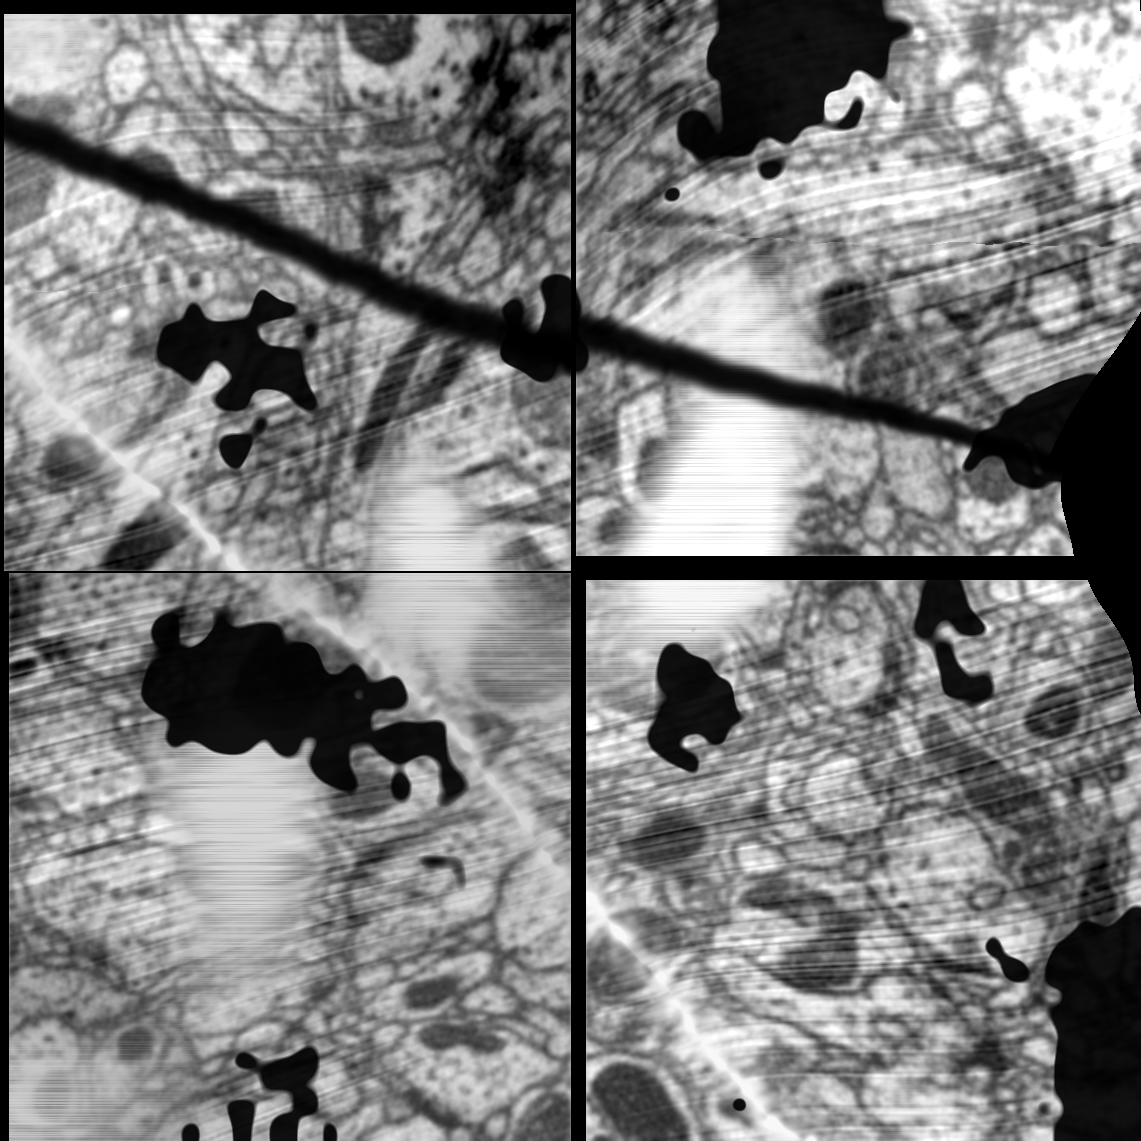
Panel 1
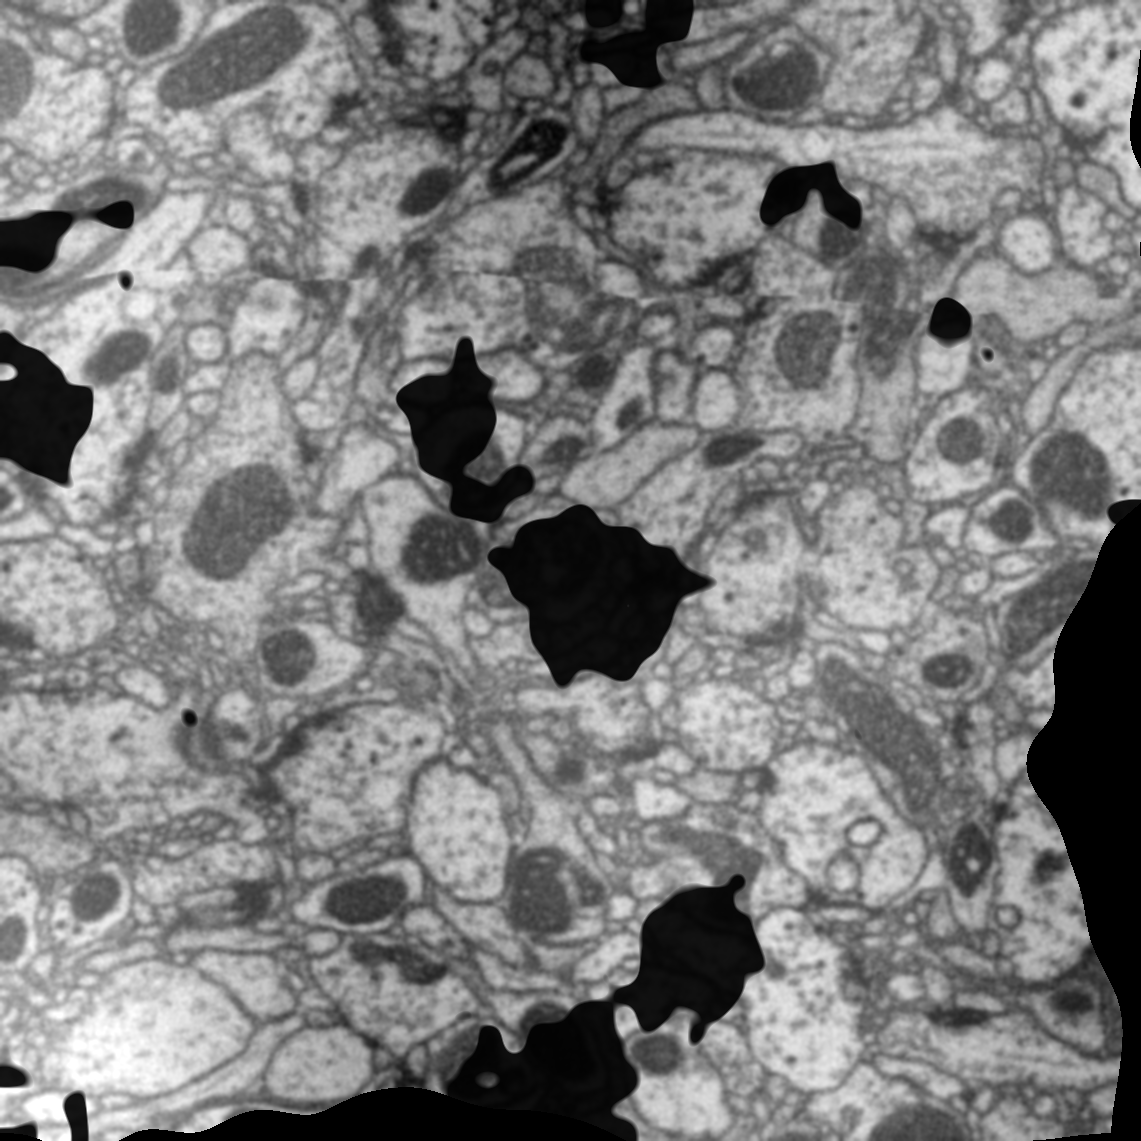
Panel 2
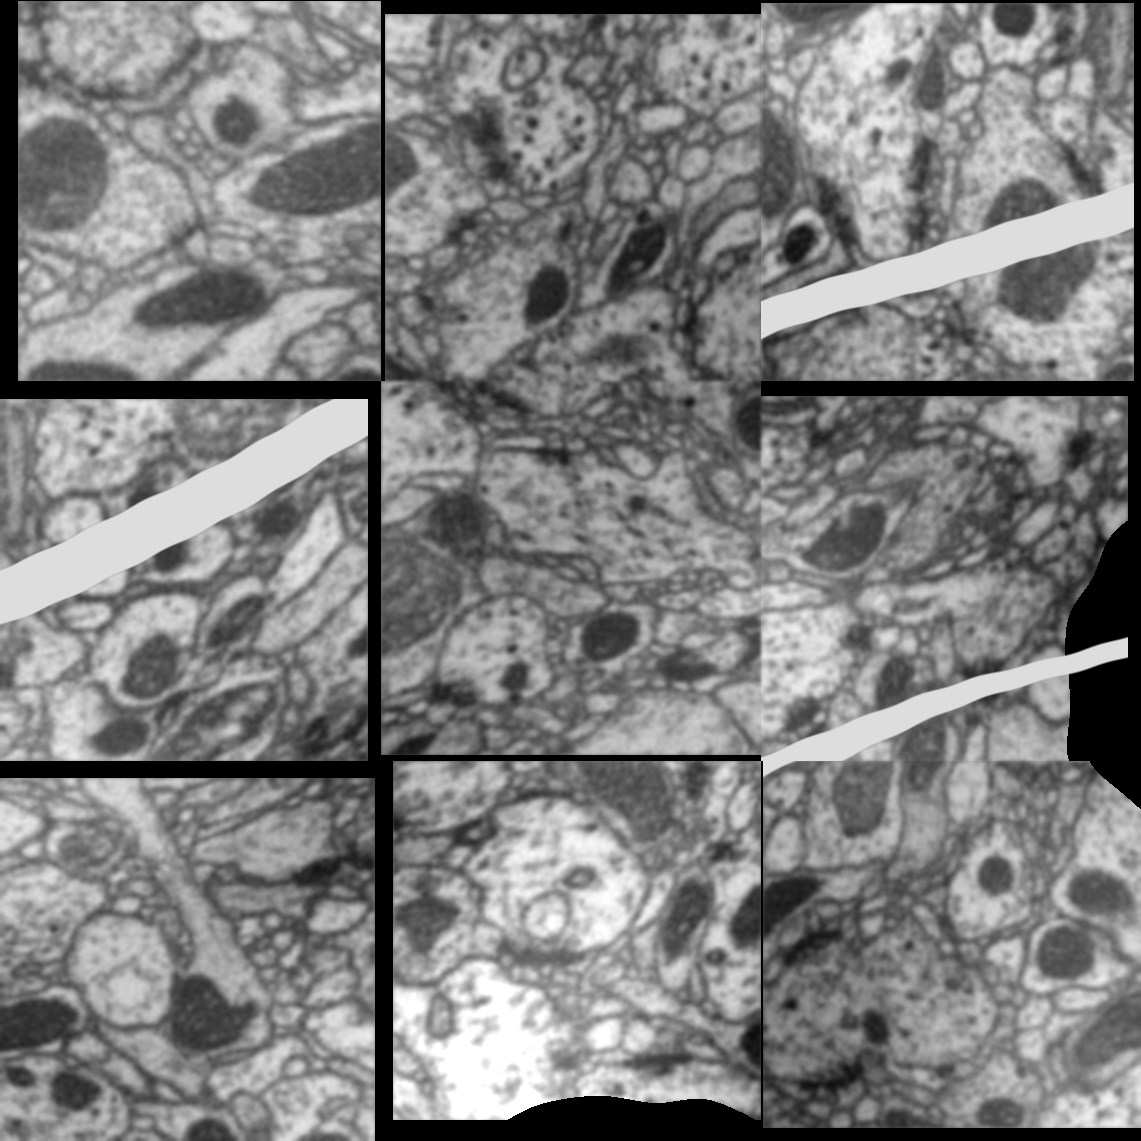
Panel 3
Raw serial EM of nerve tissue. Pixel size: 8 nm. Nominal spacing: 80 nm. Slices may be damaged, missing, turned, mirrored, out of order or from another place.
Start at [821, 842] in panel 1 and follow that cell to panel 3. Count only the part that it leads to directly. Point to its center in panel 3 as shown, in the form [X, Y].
[410, 850]

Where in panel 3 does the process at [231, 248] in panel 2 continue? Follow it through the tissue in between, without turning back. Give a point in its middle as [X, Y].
[320, 350]

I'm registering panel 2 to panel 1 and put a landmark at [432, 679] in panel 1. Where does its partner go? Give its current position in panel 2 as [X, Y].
[365, 549]

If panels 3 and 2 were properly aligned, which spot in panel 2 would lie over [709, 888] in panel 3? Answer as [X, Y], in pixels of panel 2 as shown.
[989, 846]

